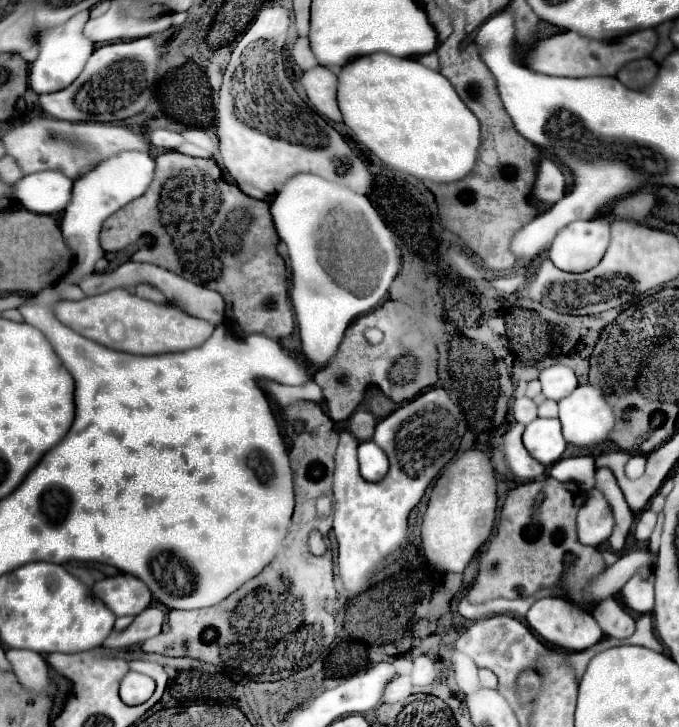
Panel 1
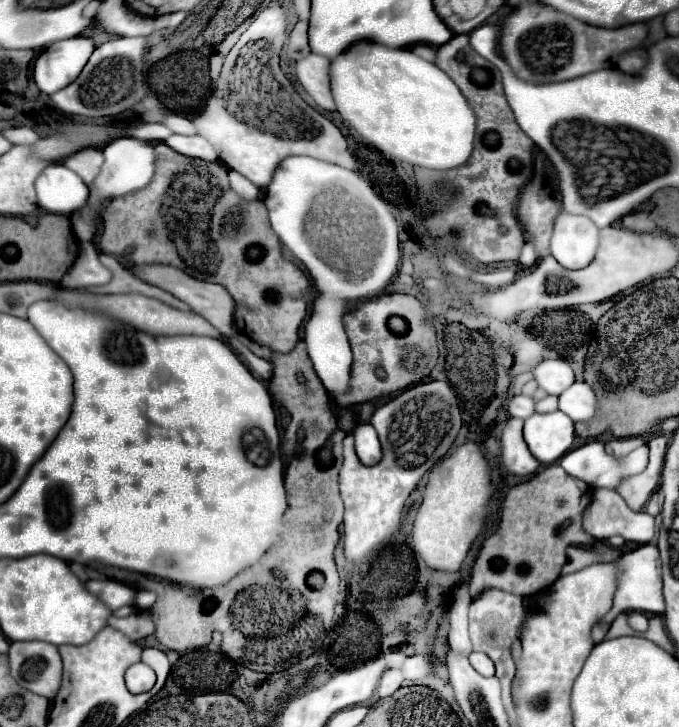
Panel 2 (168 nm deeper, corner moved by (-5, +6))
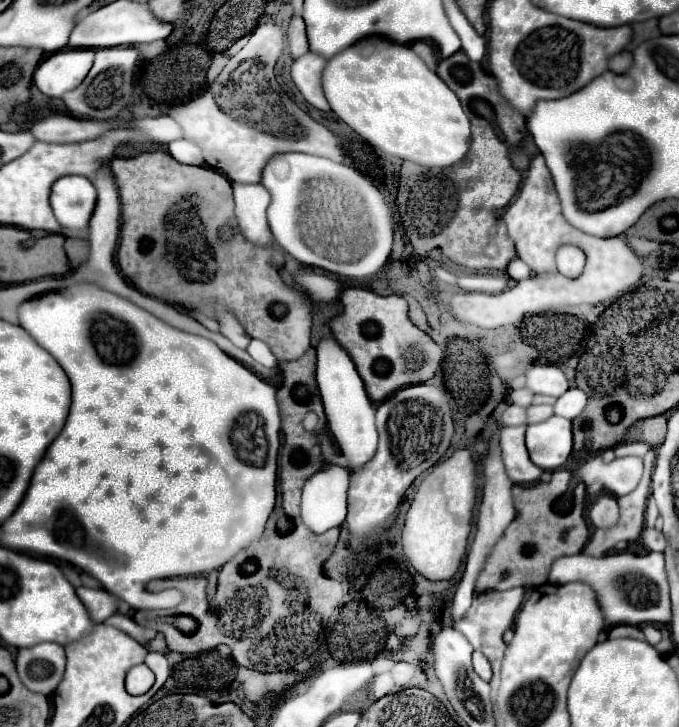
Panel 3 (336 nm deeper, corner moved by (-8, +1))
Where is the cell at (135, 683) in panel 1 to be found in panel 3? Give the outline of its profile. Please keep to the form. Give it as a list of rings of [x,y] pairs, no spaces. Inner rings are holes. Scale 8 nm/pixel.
[[[137,665],[127,673],[125,687],[131,695],[143,695],[153,687],[153,681],[155,681],[153,671],[147,665]]]

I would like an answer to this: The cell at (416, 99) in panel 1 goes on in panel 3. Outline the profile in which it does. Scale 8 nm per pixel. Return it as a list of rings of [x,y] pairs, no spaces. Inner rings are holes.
[[[369,37],[351,45],[327,61],[323,71],[323,89],[331,109],[371,147],[381,149],[383,153],[413,161],[417,165],[451,167],[469,151],[471,125],[461,103],[457,101],[457,95],[441,81],[441,77],[437,77],[435,71],[425,67],[409,45],[395,45],[383,37]]]

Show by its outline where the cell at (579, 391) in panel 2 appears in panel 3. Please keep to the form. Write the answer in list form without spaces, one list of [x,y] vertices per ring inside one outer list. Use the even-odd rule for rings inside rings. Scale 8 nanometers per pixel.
[[[573,387],[573,389],[565,391],[565,393],[557,399],[557,403],[555,403],[555,413],[557,413],[559,417],[565,417],[565,419],[575,419],[577,415],[583,413],[585,405],[587,405],[585,393],[581,393],[581,389]]]

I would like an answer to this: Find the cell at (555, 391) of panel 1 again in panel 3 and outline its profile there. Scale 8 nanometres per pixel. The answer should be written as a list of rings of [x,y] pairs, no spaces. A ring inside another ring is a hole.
[[[535,365],[527,371],[527,387],[533,393],[561,397],[561,393],[569,389],[569,381],[565,373],[555,365]]]

